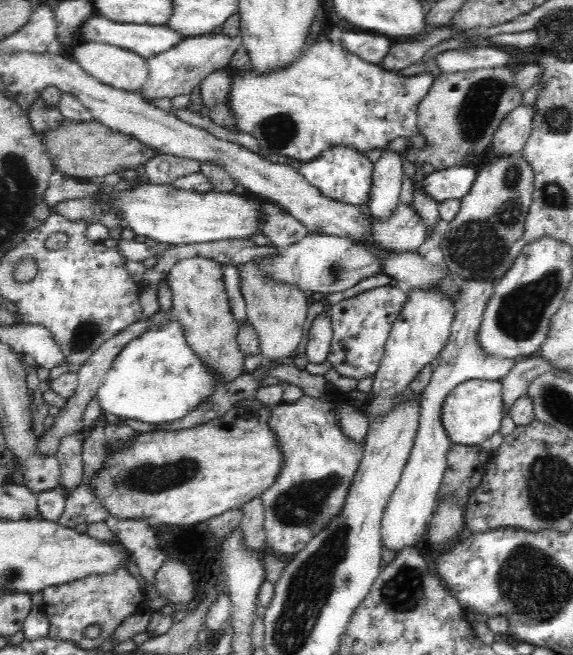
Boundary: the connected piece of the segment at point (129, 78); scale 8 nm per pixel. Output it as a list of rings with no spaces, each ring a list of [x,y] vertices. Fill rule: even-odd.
[[[99,40],[78,43],[72,48],[69,57],[76,61],[89,76],[123,91],[138,92],[146,80],[149,79],[145,58],[138,56],[138,53],[104,44]]]

